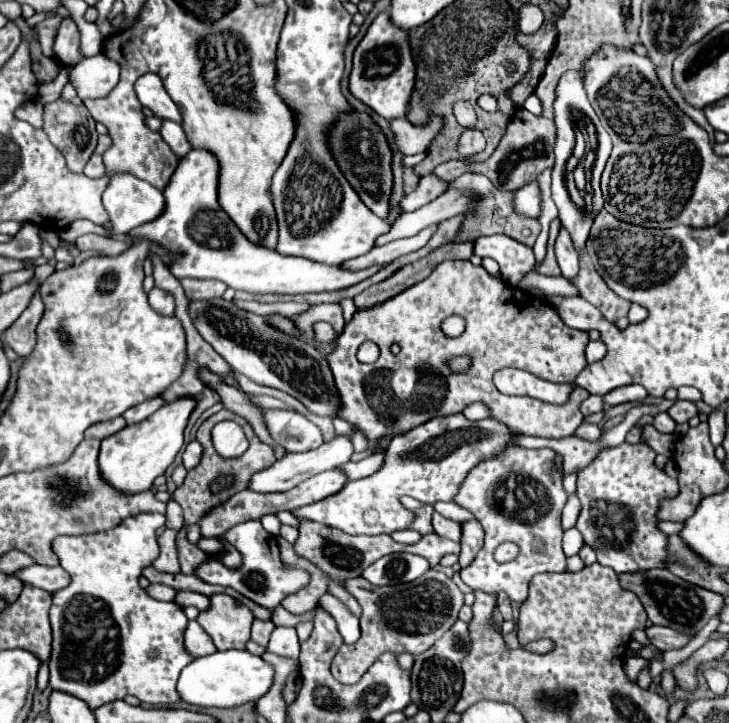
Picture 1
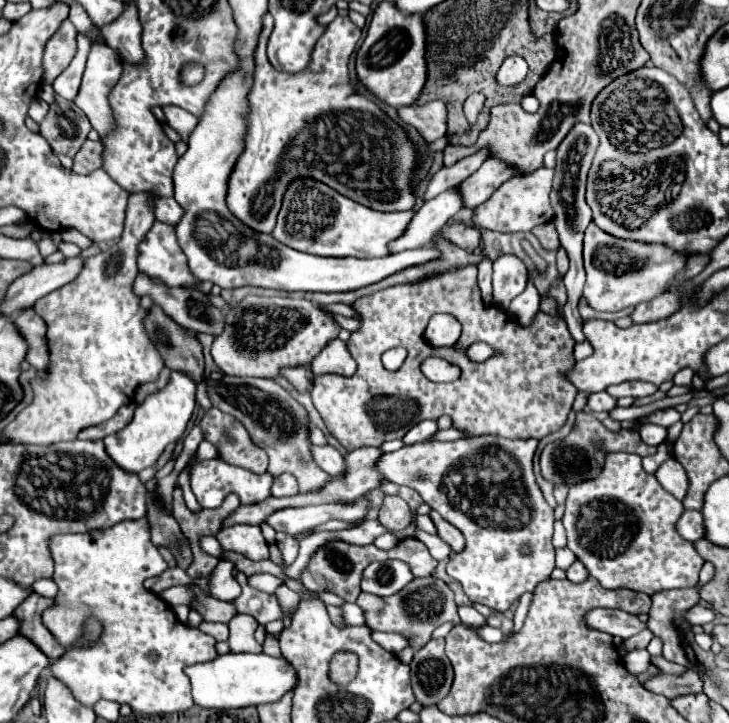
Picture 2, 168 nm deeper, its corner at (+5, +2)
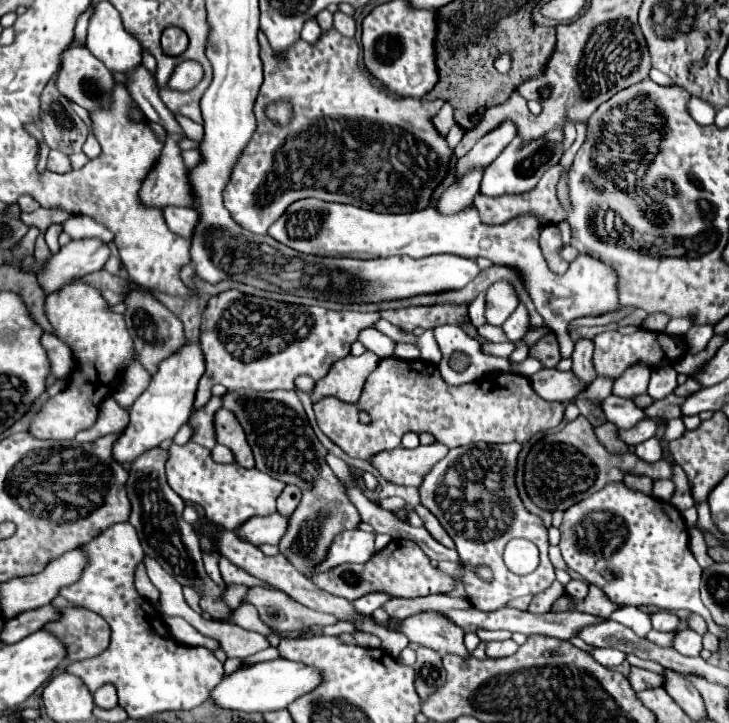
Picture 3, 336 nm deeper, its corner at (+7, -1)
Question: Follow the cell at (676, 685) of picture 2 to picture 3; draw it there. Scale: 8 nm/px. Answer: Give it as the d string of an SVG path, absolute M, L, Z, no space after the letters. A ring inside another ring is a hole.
M632 668L628 680L630 680L630 684L636 692L664 686L664 676L662 674L654 674L654 672L648 672L648 670L642 670L642 668Z

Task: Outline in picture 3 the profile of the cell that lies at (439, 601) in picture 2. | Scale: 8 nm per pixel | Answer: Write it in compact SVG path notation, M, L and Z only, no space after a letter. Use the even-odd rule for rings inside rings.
M434 610L418 612L410 618L404 618L398 624L398 632L402 632L410 642L424 644L428 648L434 648L442 656L452 654L468 654L464 646L464 632L460 626L456 626L450 618L444 614L438 614Z

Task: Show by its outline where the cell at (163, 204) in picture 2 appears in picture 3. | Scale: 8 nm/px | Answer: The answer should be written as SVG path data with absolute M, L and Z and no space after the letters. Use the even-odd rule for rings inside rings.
M166 206L164 208L164 220L170 226L172 232L190 238L192 230L198 222L198 214L194 208L184 208L184 206Z

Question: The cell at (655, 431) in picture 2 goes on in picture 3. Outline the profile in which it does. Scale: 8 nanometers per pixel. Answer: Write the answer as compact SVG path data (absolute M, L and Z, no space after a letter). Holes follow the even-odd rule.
M652 436L652 438L644 440L642 444L638 444L634 448L634 452L646 462L656 462L656 460L662 458L662 446L660 446L660 440L656 436Z

